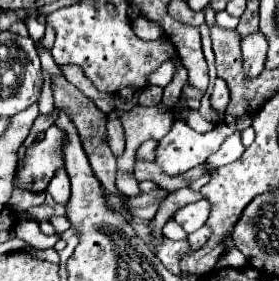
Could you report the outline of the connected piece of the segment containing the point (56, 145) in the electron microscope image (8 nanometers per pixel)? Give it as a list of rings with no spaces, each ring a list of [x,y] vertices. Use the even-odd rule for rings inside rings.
[[[51,125],[41,141],[27,147],[25,157],[17,165],[21,190],[43,192],[46,190],[59,165],[63,167],[63,133]]]

